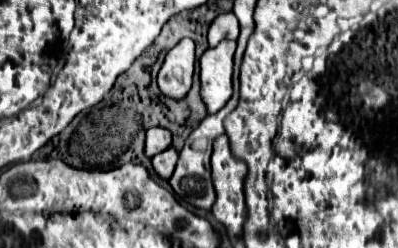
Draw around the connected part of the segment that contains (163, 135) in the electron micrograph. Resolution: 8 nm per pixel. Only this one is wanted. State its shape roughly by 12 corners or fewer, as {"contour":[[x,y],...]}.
{"contour":[[149,128],[145,154],[153,158],[171,146],[171,132]]}

